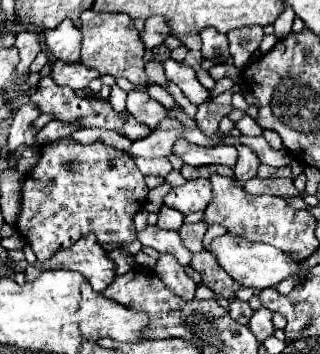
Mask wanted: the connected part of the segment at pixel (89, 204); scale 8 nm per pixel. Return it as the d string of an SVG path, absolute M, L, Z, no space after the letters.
M62 138L42 146L38 164L26 176L16 230L32 246L38 262L48 260L56 250L68 248L90 232L100 244L132 242L136 238L132 220L144 206L146 194L144 176L128 154L102 142L82 146Z

